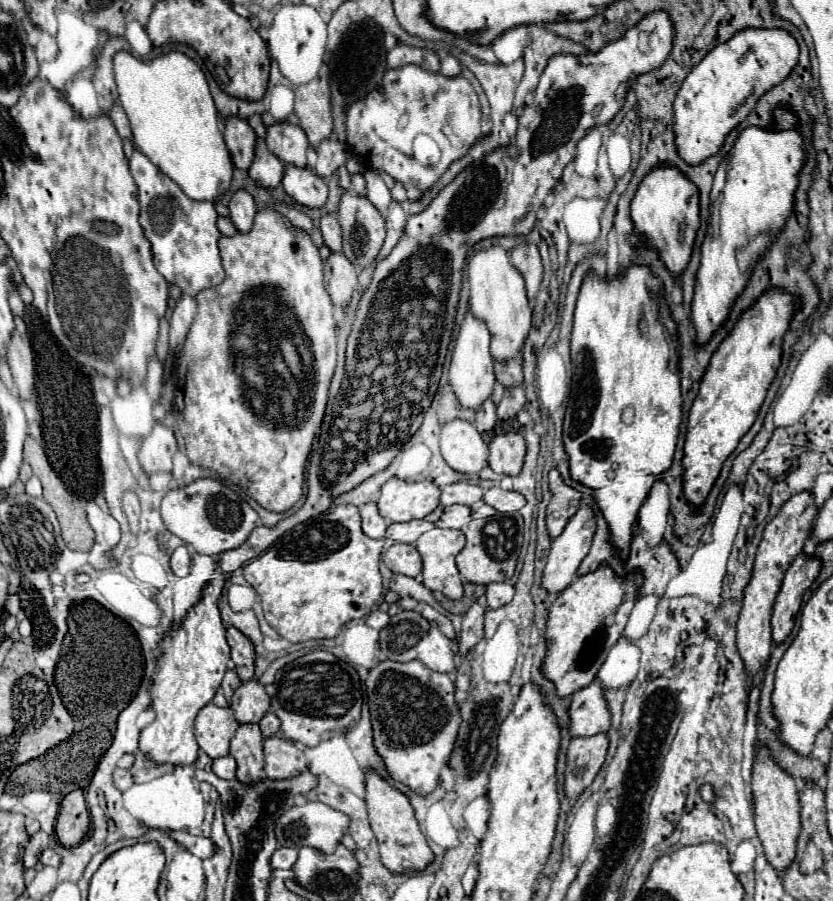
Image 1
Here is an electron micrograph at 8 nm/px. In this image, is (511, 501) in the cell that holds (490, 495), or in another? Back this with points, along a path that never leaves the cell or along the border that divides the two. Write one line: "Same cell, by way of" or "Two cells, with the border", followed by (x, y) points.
Same cell, by way of (501, 497)

